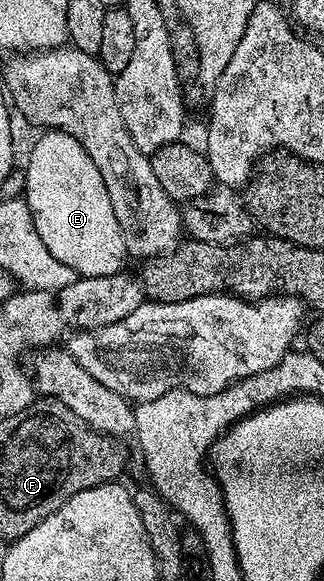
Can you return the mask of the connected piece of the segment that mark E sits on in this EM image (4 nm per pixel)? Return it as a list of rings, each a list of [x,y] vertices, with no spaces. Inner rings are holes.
[[[51,129],[40,134],[29,156],[25,169],[24,199],[31,216],[34,218],[35,229],[46,250],[58,259],[58,262],[74,270],[77,277],[108,277],[125,269],[128,260],[125,238],[122,228],[115,217],[114,206],[111,205],[110,194],[102,181],[101,171],[94,160],[86,154],[86,150],[76,138],[64,131]]]

